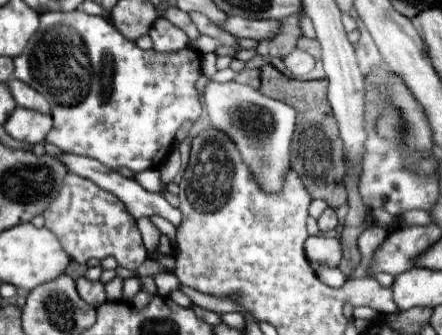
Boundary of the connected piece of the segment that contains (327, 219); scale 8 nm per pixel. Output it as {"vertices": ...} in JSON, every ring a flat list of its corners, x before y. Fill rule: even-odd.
{"vertices":[[328,207,328,209,318,217,318,227,320,227,320,231,330,231,330,229,334,229,336,225,338,225,336,211]]}

